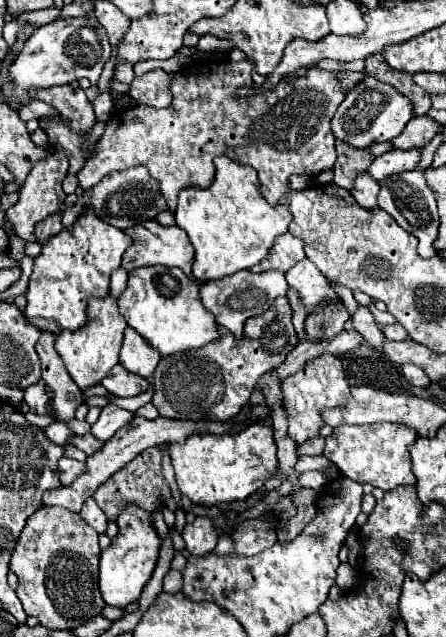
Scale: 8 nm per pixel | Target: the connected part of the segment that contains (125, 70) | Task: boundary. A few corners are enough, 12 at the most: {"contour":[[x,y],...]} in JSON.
{"contour":[[116,65],[114,79],[132,83],[132,65]]}

